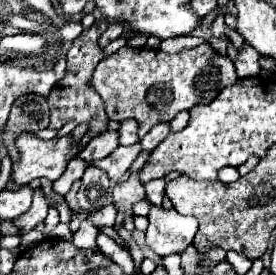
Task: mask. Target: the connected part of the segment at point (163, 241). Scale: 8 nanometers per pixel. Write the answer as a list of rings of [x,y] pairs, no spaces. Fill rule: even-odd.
[[[150,204],[148,220],[150,226],[146,230],[146,244],[162,258],[168,254],[182,254],[192,244],[198,230],[198,220],[194,216],[178,214],[174,208],[166,210]]]

